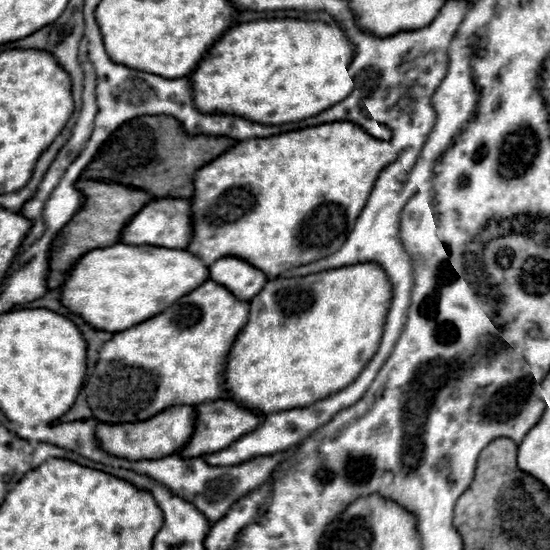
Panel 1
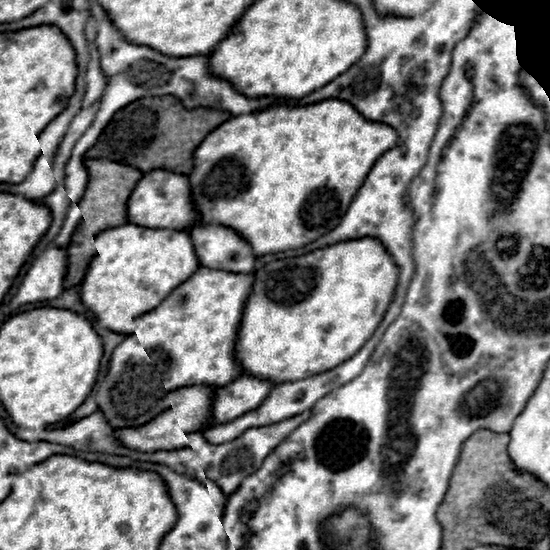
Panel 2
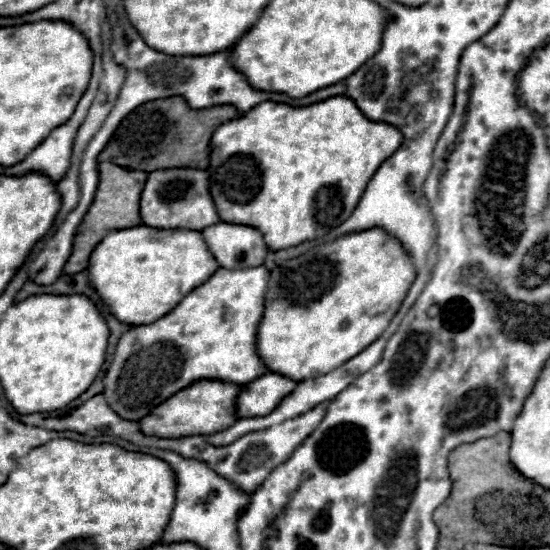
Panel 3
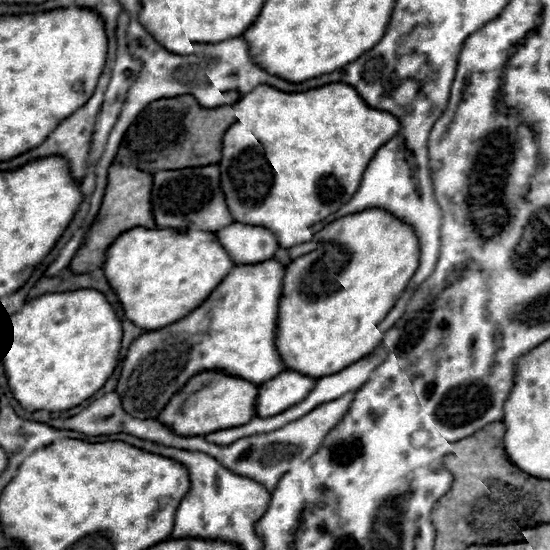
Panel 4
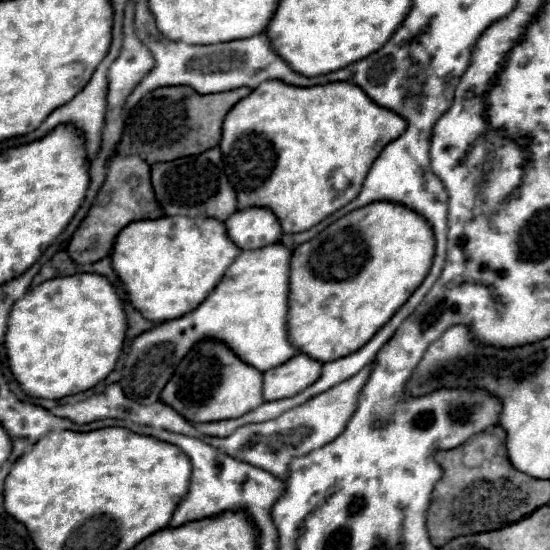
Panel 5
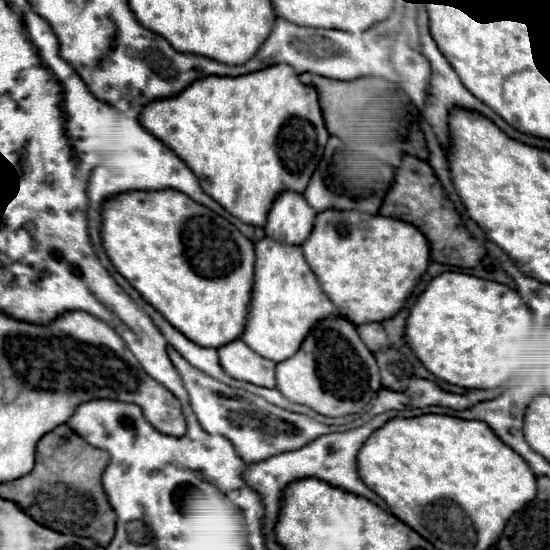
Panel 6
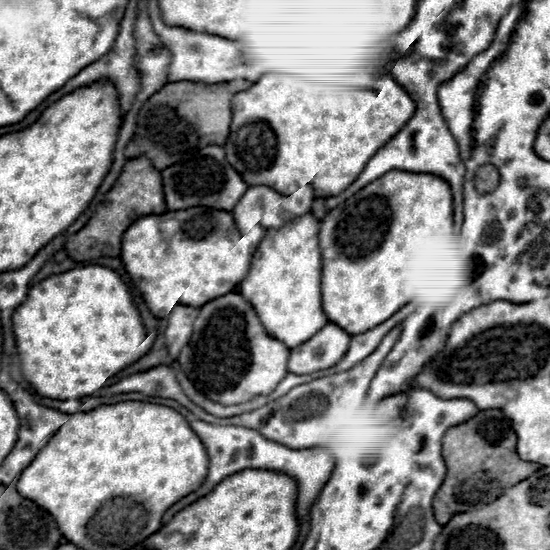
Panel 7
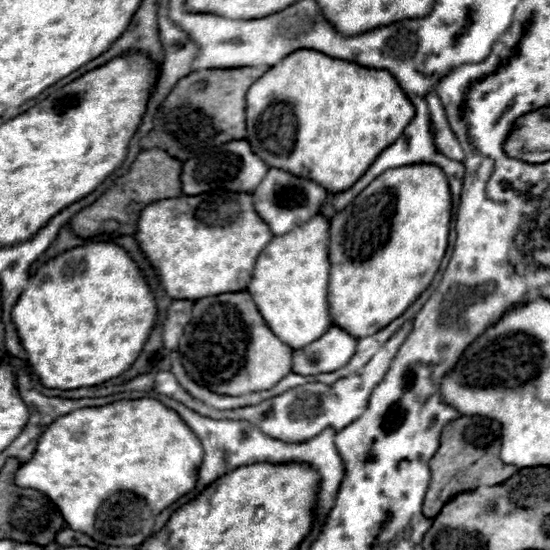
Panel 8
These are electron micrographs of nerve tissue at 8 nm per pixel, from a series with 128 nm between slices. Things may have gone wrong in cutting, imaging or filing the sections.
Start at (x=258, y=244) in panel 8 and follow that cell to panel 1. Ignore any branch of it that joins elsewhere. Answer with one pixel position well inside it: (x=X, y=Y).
(x=125, y=284)

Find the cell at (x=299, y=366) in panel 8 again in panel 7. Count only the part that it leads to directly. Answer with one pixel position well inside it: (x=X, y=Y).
(x=325, y=350)

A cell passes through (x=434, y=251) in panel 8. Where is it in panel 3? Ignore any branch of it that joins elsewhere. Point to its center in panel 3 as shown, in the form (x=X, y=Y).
(x=323, y=309)

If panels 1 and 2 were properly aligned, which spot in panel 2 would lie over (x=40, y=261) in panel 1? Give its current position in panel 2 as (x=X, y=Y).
(x=48, y=263)

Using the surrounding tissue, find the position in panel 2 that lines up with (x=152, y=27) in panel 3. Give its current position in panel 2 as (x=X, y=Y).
(x=149, y=20)

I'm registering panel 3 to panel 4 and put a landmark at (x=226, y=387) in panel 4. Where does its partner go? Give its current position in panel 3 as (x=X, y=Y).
(x=222, y=381)

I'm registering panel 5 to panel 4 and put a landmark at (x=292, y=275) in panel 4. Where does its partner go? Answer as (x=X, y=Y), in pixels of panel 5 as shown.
(x=288, y=269)

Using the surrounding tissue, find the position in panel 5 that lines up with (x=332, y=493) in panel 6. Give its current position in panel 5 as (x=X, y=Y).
(x=223, y=507)

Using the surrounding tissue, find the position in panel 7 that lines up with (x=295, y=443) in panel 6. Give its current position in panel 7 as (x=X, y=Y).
(x=263, y=443)

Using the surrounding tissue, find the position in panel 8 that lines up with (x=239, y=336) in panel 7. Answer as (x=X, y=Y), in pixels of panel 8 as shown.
(x=231, y=336)

